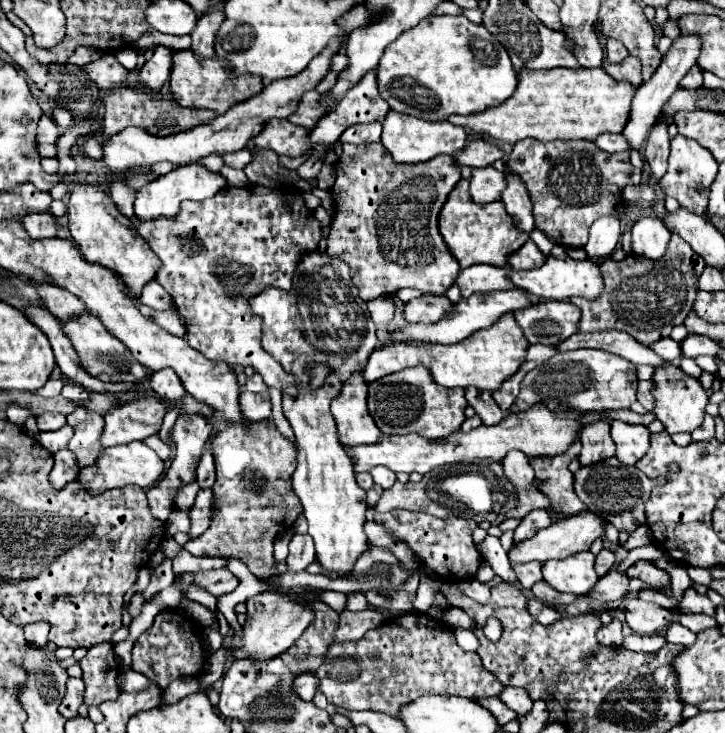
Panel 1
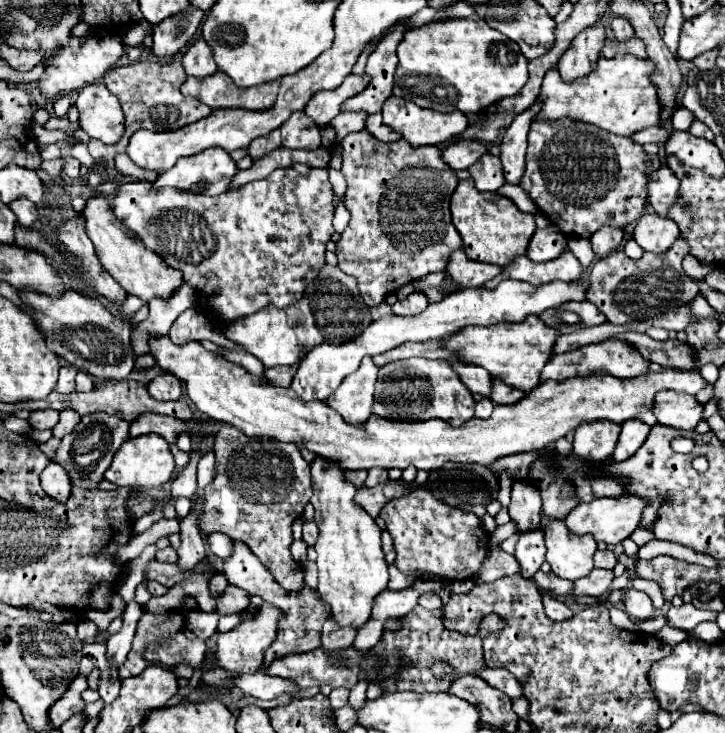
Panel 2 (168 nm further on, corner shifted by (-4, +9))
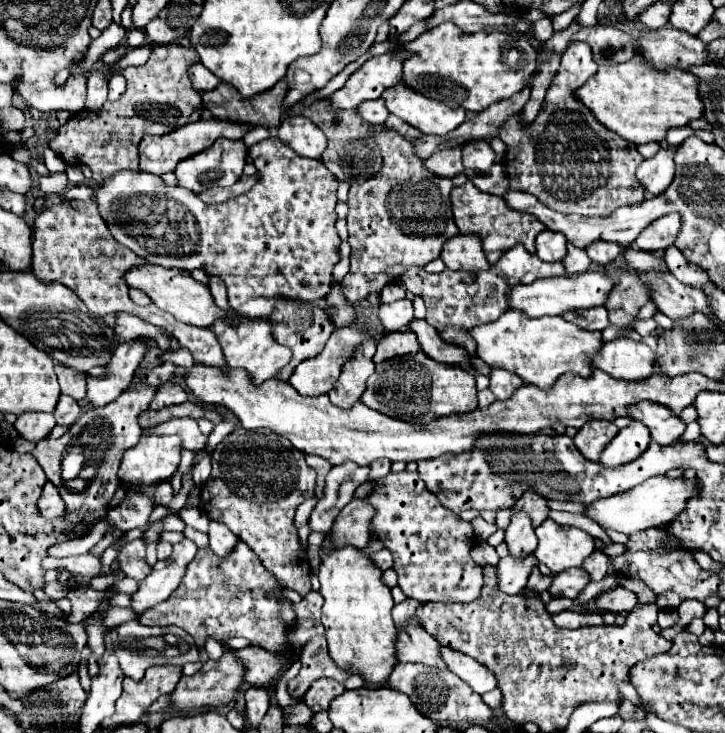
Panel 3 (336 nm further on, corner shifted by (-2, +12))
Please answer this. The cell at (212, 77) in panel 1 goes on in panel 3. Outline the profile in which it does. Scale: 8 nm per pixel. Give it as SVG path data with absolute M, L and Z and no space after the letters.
M280 80L272 90L266 90L266 92L262 92L262 94L250 98L250 100L244 100L238 92L234 92L234 88L230 84L220 82L218 88L214 88L210 92L202 92L202 102L204 102L206 110L218 120L244 124L248 128L256 128L256 126L278 128L280 122L282 122L282 116L286 112L290 112L290 108L284 106L284 96L286 96L286 80Z

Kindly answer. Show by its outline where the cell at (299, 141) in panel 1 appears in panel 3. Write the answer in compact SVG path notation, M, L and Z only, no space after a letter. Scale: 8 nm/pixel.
M290 116L278 128L278 138L298 156L320 160L326 150L326 136L304 116Z

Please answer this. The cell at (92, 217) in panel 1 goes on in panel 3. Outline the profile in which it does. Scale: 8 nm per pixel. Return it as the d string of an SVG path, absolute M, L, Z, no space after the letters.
M146 264L142 268L132 268L130 272L126 272L124 280L128 282L130 288L140 288L142 292L146 292L158 308L170 312L178 322L198 326L198 328L210 328L214 324L214 320L226 320L228 318L230 324L236 324L236 320L238 320L238 314L232 314L228 310L218 308L212 300L208 286L196 282L184 270L166 270L162 266Z

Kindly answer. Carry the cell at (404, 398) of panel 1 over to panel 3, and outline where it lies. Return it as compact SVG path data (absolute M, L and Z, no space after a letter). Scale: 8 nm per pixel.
M424 352L406 354L376 364L376 372L366 382L362 402L390 418L412 424L426 424L438 416L464 414L478 408L474 374L462 372L462 368L450 368L450 364L438 364Z

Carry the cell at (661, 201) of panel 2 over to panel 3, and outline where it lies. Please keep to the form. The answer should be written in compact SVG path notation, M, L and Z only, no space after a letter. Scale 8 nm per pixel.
M660 150L656 156L646 158L638 170L636 178L644 184L644 188L658 196L662 188L668 188L668 184L674 178L674 152L672 150Z

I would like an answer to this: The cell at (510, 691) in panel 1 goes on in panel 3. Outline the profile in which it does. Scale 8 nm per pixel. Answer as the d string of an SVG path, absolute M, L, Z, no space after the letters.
M440 648L440 656L442 656L442 660L446 660L446 666L456 676L460 676L464 682L468 682L474 688L474 692L484 694L484 692L496 688L498 682L496 682L494 674L486 666L478 664L474 658L466 656L462 652L456 652L456 650L448 650L448 648Z

